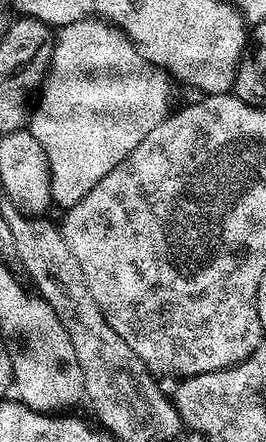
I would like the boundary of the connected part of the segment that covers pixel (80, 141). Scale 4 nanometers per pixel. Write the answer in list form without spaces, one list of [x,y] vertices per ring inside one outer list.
[[[95,18],[65,24],[55,33],[56,49],[52,55],[52,67],[38,93],[38,103],[30,117],[30,130],[34,138],[46,150],[50,170],[50,190],[53,205],[60,210],[73,208],[114,166],[118,166],[170,115],[168,94],[170,77],[158,66],[154,66],[128,40],[118,28]]]

